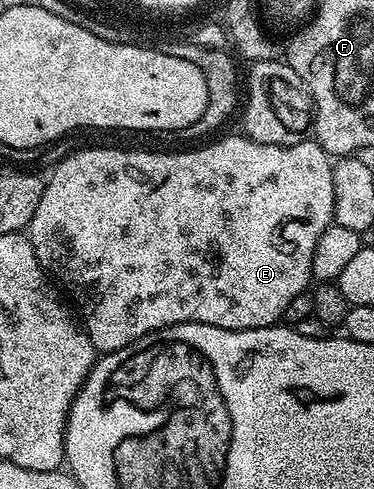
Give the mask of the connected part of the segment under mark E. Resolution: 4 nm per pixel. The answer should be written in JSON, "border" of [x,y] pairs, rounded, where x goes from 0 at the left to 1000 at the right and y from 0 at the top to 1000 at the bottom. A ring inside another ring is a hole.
{"border":[[[655,274],[636,276],[575,286],[513,311],[372,311],[361,303],[326,299],[219,301],[171,317],[168,329],[139,348],[136,362],[123,362],[110,413],[99,413],[99,429],[88,429],[78,460],[83,501],[118,550],[139,558],[147,554],[158,562],[155,579],[168,579],[190,595],[203,622],[198,628],[206,638],[211,628],[209,644],[257,722],[310,720],[366,699],[366,691],[388,683],[476,663],[556,663],[626,679],[658,671],[719,671],[757,654],[773,618],[783,618],[794,601],[824,595],[837,573],[832,546],[848,495],[896,448],[888,321],[832,282],[816,282],[783,299],[719,299],[676,290]]]}

